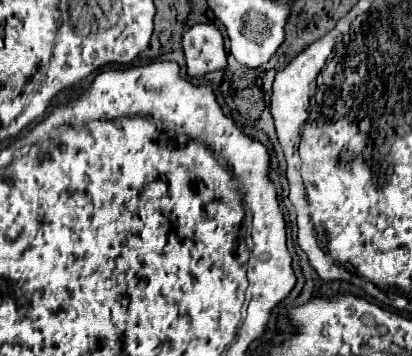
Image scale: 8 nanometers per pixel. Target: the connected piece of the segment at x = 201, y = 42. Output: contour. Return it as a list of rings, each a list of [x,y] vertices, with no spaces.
[[[198,23],[182,33],[182,51],[188,65],[188,75],[204,75],[226,65],[222,33],[210,23]]]

